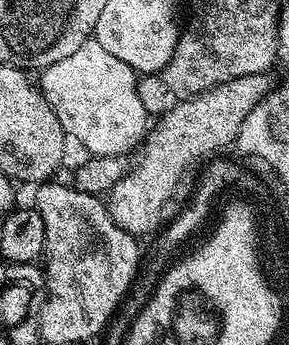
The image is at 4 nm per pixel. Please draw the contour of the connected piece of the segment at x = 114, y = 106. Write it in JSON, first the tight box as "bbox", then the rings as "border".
{"bbox":[40,41,148,156],"border":[[[96,41],[80,45],[76,53],[56,61],[41,75],[40,93],[56,113],[62,130],[73,142],[82,143],[91,156],[125,156],[146,133],[148,112],[140,101],[136,73],[120,57],[112,57],[104,45]]]}

